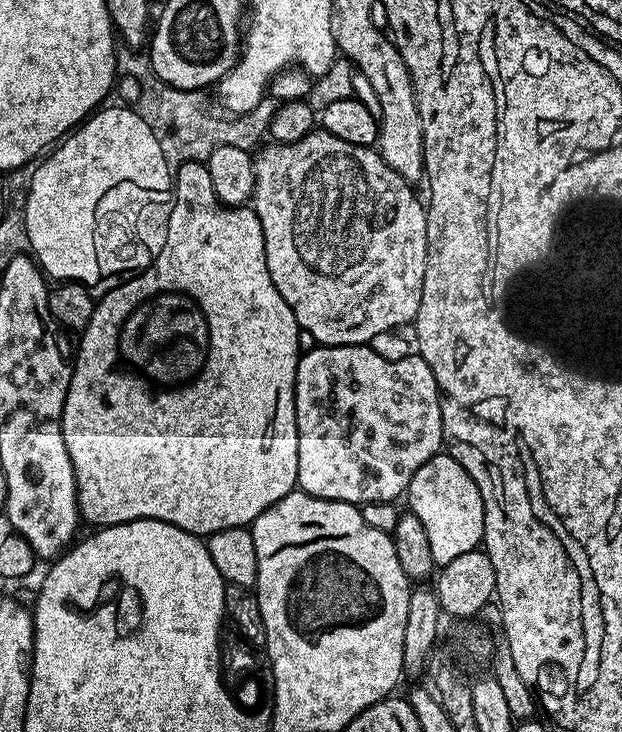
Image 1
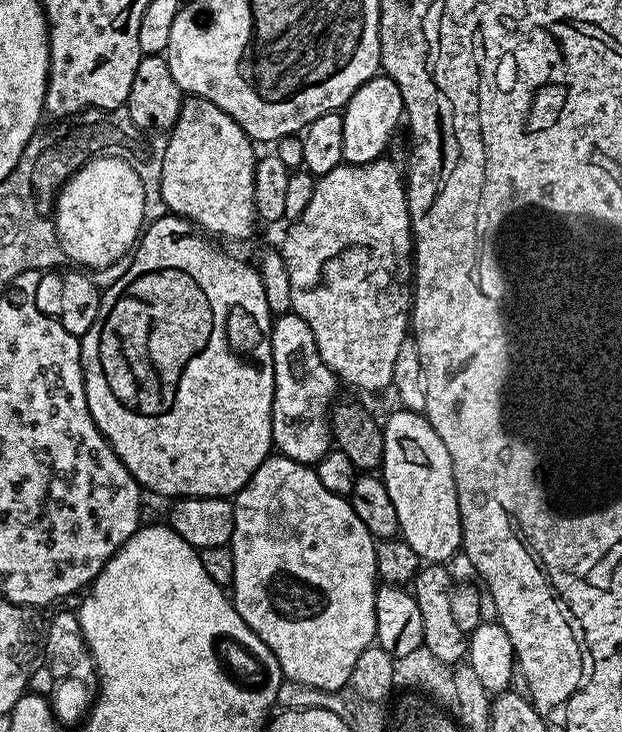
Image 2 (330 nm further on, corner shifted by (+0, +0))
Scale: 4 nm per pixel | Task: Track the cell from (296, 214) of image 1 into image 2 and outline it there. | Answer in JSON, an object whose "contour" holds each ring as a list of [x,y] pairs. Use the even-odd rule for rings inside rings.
{"contour":[[[377,158],[369,164],[354,165],[341,163],[340,167],[330,170],[326,175],[315,181],[316,189],[308,200],[308,205],[300,212],[300,217],[288,228],[284,236],[285,248],[282,255],[288,262],[288,273],[290,274],[290,307],[295,315],[301,316],[310,326],[314,334],[314,342],[318,346],[318,354],[322,362],[332,372],[335,372],[341,381],[353,384],[364,392],[380,392],[384,387],[392,384],[394,374],[394,362],[402,350],[402,342],[410,332],[410,305],[413,301],[413,240],[409,228],[408,204],[396,204],[391,208],[388,204],[376,204],[376,200],[400,200],[404,196],[404,184],[400,181],[400,172],[384,158]]]}

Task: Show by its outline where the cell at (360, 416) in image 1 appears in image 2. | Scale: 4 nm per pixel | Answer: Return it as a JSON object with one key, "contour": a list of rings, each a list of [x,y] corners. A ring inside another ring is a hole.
{"contour":[[[277,315],[272,325],[272,365],[276,375],[276,393],[272,403],[272,443],[279,455],[288,456],[299,464],[314,466],[334,444],[331,427],[326,425],[330,420],[330,409],[337,399],[338,377],[328,369],[326,362],[322,362],[310,326],[306,326],[301,316],[287,315]]]}

